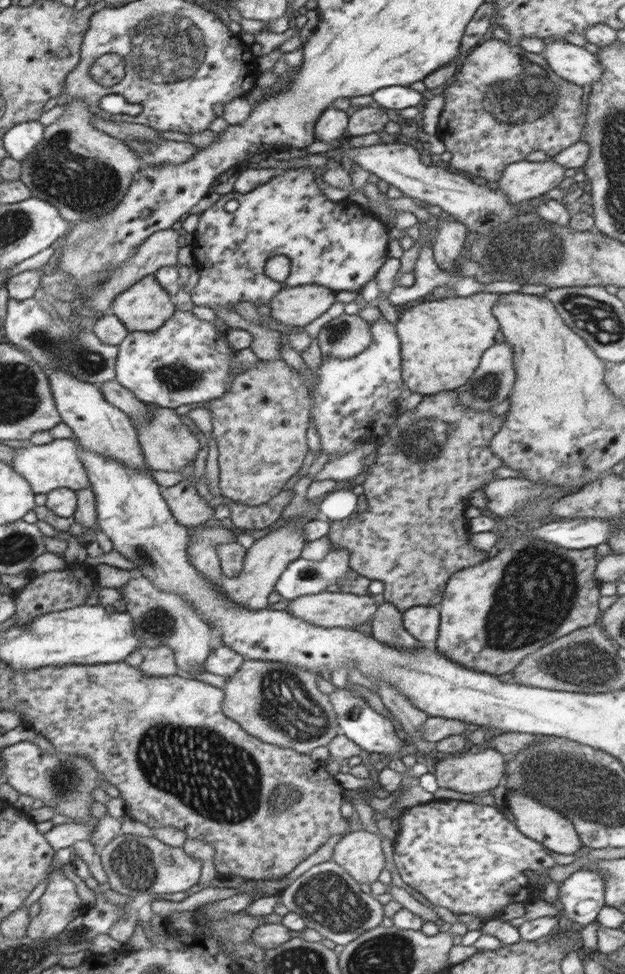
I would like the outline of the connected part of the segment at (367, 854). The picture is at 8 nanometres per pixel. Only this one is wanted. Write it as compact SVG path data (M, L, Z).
M359 830L346 833L333 849L336 862L360 884L372 884L385 869L384 850L380 835Z

